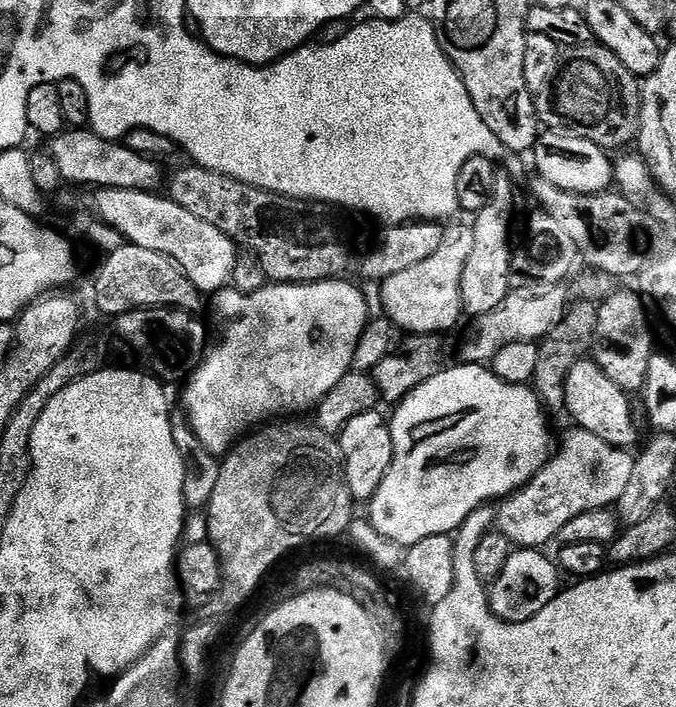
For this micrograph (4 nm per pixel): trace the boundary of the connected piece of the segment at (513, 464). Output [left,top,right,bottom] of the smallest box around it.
[367,362,554,546]

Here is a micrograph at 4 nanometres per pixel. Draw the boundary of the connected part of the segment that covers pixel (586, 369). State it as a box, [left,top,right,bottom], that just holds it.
[564,359,636,449]

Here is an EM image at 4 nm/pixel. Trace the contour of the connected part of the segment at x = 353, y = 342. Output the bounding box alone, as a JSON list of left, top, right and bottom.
[184,278,370,458]

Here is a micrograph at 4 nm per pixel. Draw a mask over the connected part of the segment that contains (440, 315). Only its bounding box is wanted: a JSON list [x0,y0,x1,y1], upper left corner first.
[382,239,471,336]

